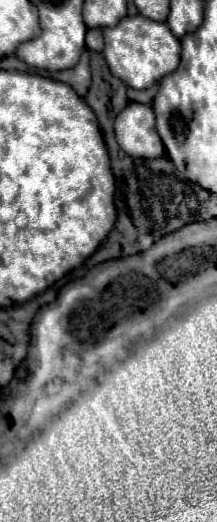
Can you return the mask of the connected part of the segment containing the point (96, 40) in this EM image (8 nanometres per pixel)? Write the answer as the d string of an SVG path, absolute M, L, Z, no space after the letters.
M88 29L88 35L86 35L86 45L88 49L94 49L94 51L102 51L104 49L104 39L102 39L102 31L100 29Z

